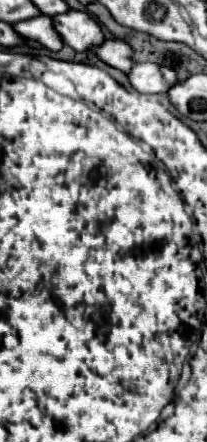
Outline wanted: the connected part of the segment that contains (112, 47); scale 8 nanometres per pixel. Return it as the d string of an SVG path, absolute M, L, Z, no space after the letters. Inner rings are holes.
M105 40L99 48L93 48L93 52L107 62L113 68L119 68L123 72L129 72L133 68L133 48L123 40Z

